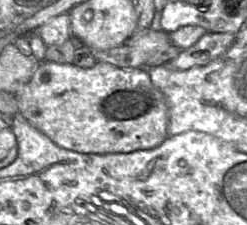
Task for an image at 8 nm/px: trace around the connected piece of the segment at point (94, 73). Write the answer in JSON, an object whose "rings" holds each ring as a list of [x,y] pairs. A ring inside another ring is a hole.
{"rings":[[[40,61],[32,78],[16,94],[18,112],[59,147],[82,154],[116,154],[138,150],[149,150],[161,145],[168,137],[169,111],[164,94],[157,89],[145,68],[121,68],[106,62],[96,62],[92,67],[82,68],[74,64],[59,64],[53,61]]]}

